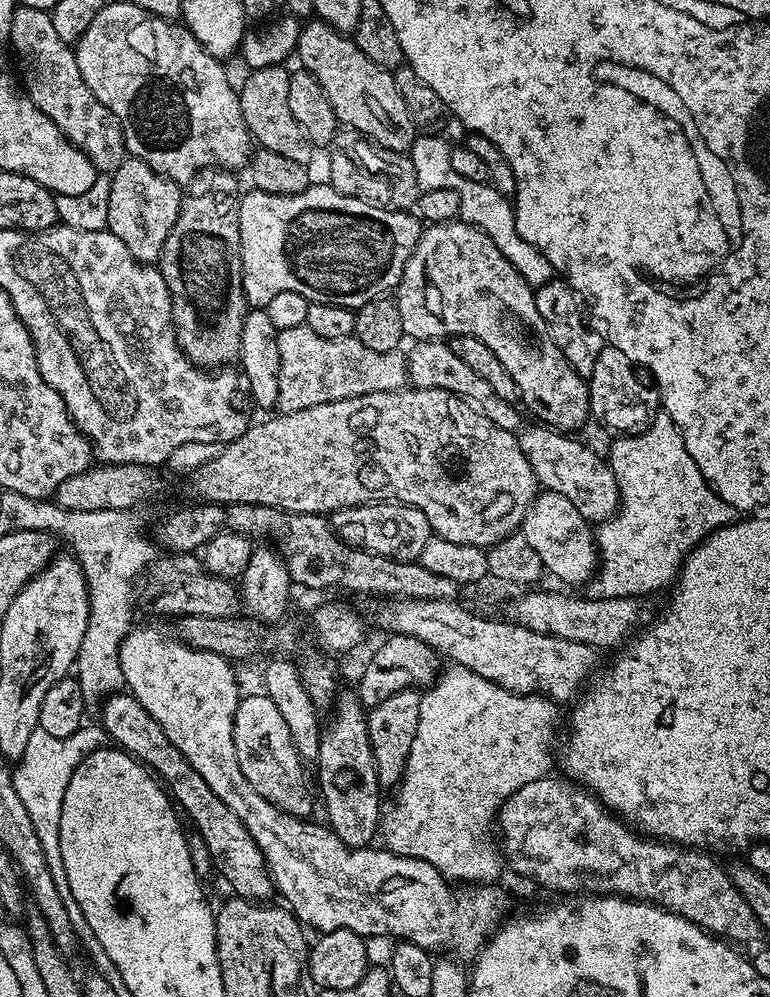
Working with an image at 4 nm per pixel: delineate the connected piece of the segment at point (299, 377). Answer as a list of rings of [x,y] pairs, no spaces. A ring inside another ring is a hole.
[[[307,324],[280,332],[278,338],[280,376],[277,409],[297,412],[342,398],[389,392],[407,385],[407,359],[399,351],[384,352],[363,346],[355,336],[346,339],[321,338]]]

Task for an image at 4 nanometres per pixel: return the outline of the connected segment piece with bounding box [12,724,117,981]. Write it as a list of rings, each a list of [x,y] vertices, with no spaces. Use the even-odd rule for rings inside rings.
[[[83,724],[78,731],[68,738],[57,738],[54,734],[49,734],[37,727],[30,736],[18,763],[13,769],[13,783],[15,790],[22,800],[36,834],[42,843],[42,849],[46,857],[48,869],[58,889],[58,894],[63,898],[64,906],[68,916],[70,916],[73,930],[77,936],[79,945],[85,948],[87,954],[92,958],[95,971],[102,975],[106,980],[112,979],[112,972],[117,970],[110,956],[102,950],[102,942],[93,937],[93,930],[86,922],[82,908],[74,899],[74,894],[70,891],[70,884],[66,877],[66,868],[62,863],[61,848],[61,820],[62,820],[62,800],[65,797],[66,787],[69,785],[70,778],[73,777],[74,770],[78,768],[85,758],[97,752],[98,749],[107,747],[110,739],[107,731],[100,724],[90,726]],[[17,767],[17,768],[16,768]]]

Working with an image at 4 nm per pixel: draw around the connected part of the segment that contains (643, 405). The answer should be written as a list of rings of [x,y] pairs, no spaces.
[[[605,346],[594,362],[594,370],[586,377],[588,381],[588,411],[593,421],[613,428],[616,434],[631,434],[647,428],[656,413],[661,411],[660,394],[655,387],[643,384],[636,377],[637,369],[622,350]]]

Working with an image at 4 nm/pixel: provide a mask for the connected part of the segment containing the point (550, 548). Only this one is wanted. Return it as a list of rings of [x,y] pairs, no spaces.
[[[537,491],[536,499],[524,515],[522,534],[538,558],[542,558],[545,569],[553,572],[562,583],[584,586],[596,575],[598,553],[593,529],[589,521],[578,514],[578,506],[574,506],[570,498],[562,498],[557,492]]]

